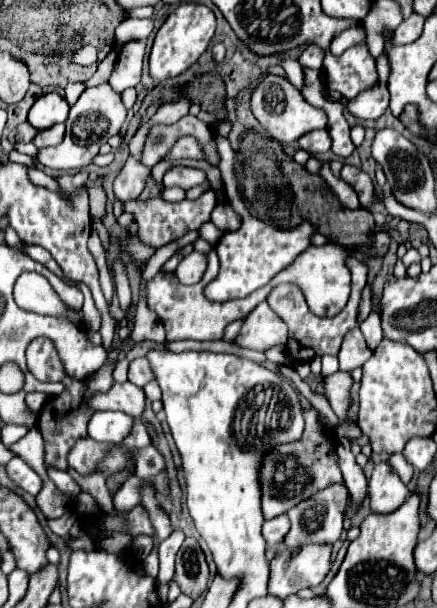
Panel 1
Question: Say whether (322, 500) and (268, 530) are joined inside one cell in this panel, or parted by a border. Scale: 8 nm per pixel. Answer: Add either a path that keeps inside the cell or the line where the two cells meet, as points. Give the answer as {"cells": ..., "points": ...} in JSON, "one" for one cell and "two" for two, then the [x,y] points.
{"cells":"two","points":[[284,542],[285,537],[289,534],[289,531],[291,530],[291,520],[289,519],[288,514]]}

